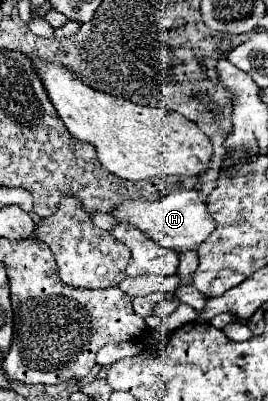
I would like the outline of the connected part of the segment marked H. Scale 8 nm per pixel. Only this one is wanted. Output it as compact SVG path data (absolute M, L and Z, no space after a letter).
M176 189L170 195L166 195L164 199L154 201L154 203L128 201L122 207L118 207L112 215L130 225L138 225L138 229L142 229L150 239L154 239L160 245L174 249L178 253L198 249L198 245L202 245L210 237L210 233L216 229L216 223L214 223L210 211L206 209L206 203L200 199L198 191L194 191L194 189L192 191Z

